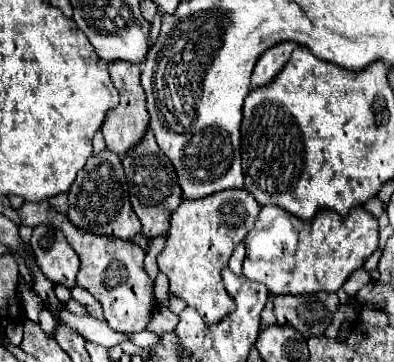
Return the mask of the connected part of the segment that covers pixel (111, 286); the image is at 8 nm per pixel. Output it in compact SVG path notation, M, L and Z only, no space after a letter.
M41 200L39 204L25 202L21 208L17 208L17 214L19 214L21 224L31 226L31 228L43 224L43 218L47 220L47 216L53 216L53 226L57 226L65 234L67 242L75 248L77 256L81 258L77 284L83 290L91 292L101 302L103 316L105 316L107 324L115 332L141 332L141 330L145 330L147 322L151 320L153 282L143 270L145 252L135 242L115 240L113 236L95 236L91 232L79 232L79 228L75 228L71 224L71 220L67 220L67 214L59 214L57 210L53 210L47 200Z

